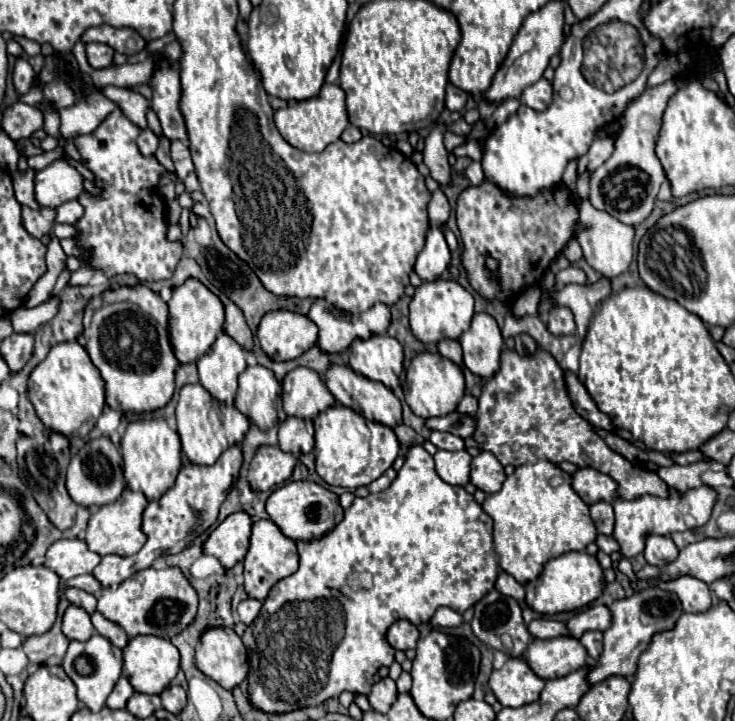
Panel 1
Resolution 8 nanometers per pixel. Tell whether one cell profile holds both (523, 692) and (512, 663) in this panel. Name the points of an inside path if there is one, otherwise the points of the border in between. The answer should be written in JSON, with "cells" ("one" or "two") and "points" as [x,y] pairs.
{"cells":"one","points":[[513,676]]}

